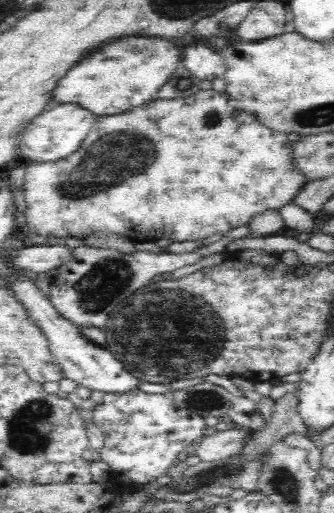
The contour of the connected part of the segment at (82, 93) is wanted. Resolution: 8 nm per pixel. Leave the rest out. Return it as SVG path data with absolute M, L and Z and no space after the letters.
M126 39L124 43L112 43L106 51L98 51L78 67L70 69L70 75L54 89L51 105L76 103L95 116L118 115L154 100L160 87L170 79L182 62L183 53L168 39Z

